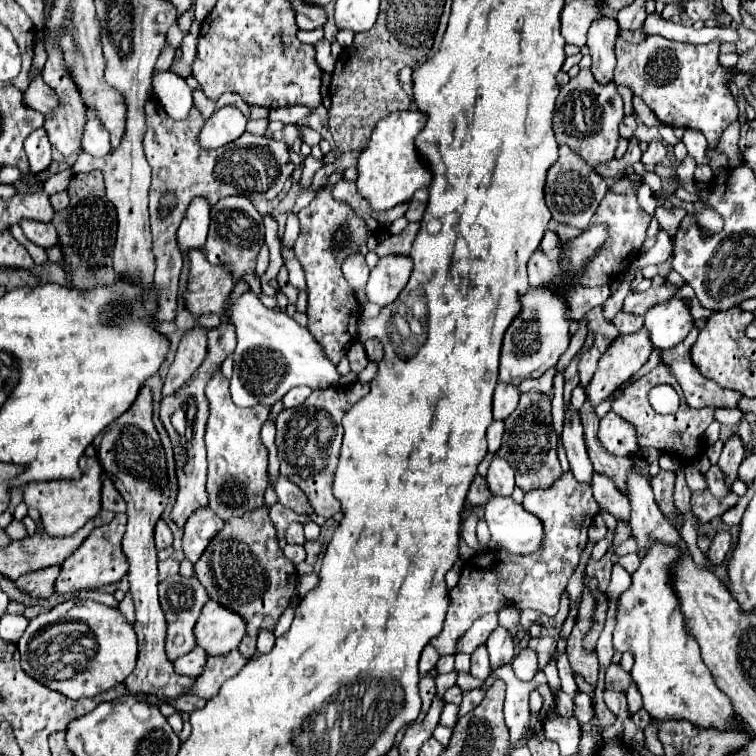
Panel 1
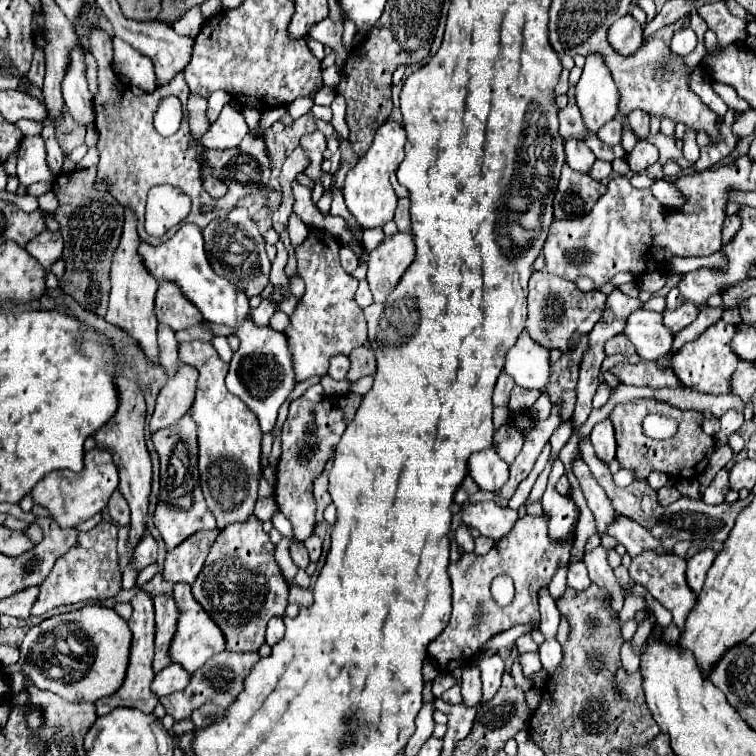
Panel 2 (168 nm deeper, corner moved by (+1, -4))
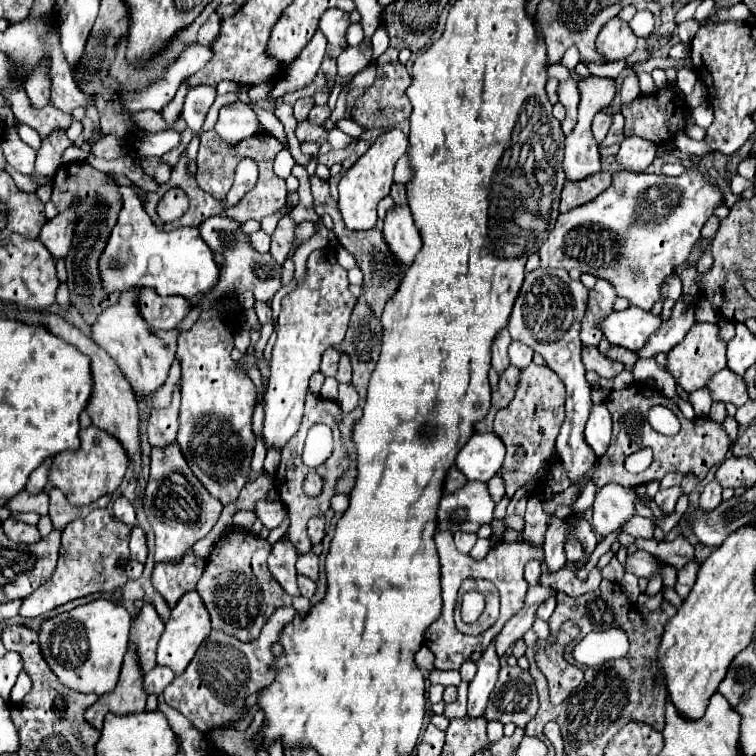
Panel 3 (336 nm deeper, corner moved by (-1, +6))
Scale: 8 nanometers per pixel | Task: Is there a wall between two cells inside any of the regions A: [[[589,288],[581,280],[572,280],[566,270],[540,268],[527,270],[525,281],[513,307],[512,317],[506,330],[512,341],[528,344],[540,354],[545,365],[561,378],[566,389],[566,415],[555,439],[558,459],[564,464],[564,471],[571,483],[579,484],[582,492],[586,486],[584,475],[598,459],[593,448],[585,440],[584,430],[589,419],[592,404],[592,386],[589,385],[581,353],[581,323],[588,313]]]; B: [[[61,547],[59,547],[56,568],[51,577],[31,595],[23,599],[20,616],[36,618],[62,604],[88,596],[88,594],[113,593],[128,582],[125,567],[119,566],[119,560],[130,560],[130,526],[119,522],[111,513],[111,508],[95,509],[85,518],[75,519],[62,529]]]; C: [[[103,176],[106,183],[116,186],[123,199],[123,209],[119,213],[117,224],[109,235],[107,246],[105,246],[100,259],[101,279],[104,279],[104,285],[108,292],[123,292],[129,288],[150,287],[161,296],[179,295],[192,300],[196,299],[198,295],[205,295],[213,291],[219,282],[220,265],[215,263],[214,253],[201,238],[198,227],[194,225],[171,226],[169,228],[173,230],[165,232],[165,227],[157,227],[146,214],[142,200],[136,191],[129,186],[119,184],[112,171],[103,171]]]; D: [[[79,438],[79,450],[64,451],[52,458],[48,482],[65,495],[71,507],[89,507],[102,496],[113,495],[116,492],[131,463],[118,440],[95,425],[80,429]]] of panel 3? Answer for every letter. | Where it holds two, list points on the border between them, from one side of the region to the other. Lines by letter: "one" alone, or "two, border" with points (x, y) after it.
A: one
B: one
C: one
D: one

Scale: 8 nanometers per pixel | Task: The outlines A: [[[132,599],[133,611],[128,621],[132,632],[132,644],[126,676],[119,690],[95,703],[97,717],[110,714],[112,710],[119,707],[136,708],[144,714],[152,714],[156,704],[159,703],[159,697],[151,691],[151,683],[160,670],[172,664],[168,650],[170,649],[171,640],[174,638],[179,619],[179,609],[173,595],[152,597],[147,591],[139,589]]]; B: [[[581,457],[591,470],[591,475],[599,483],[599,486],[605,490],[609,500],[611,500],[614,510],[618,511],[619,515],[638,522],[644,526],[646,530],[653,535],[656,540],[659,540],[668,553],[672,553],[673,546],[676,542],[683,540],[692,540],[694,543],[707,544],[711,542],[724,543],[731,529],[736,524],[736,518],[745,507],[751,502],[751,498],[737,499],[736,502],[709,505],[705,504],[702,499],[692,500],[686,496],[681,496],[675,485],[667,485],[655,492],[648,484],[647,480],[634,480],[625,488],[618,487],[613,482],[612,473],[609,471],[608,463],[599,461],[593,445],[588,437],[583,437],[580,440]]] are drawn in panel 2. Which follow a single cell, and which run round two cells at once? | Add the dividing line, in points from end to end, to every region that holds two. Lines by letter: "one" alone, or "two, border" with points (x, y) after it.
A: two, border (154, 597), (152, 599), (154, 639), (151, 671), (155, 675)
B: two, border (656, 492), (656, 499), (662, 505), (667, 505), (682, 497)

